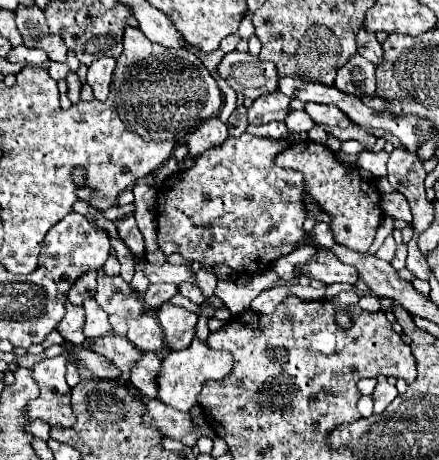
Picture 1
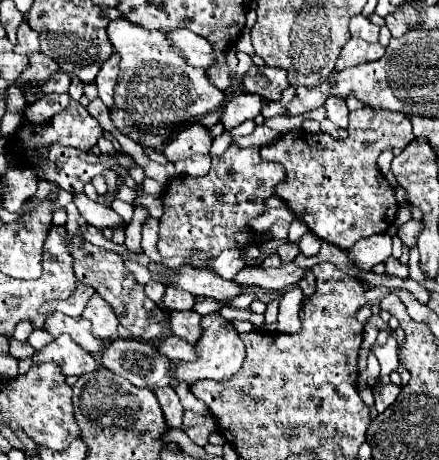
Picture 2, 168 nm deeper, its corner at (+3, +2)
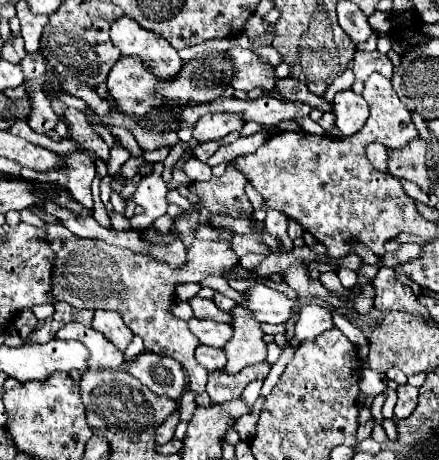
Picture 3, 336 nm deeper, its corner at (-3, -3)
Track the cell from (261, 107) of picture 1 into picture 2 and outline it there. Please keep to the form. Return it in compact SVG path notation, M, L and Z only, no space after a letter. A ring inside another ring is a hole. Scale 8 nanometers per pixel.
M239 93L239 95L231 97L231 99L225 103L225 107L223 107L221 115L219 115L219 123L221 123L227 131L231 131L233 127L241 125L243 121L255 119L255 115L261 113L261 109L263 109L265 103L267 103L267 101L261 99L259 95Z

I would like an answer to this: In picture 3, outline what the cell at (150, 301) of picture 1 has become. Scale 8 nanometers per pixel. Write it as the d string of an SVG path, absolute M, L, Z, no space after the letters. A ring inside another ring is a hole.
M193 296L191 300L187 300L193 308L193 316L195 318L209 318L209 320L215 320L215 322L231 322L231 316L223 310L219 310L213 300L203 300L199 296Z

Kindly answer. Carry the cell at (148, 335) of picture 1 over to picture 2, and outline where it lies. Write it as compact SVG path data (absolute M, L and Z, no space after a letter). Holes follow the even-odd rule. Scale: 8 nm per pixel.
M169 337L161 341L161 349L159 349L165 357L169 357L171 361L195 361L199 355L195 351L195 345L187 343L185 339L179 337Z

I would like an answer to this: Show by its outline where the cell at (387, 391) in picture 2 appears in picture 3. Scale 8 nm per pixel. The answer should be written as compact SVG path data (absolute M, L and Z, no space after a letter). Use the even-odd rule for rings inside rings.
M397 386L397 404L395 404L395 418L407 418L417 406L419 390L415 386Z

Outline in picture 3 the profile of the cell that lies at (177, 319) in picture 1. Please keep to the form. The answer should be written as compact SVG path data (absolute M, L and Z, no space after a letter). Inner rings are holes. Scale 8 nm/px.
M191 318L187 324L189 324L191 332L199 338L199 342L205 344L205 346L223 348L225 342L233 334L229 324L221 324L221 322L215 322L215 320L197 320L197 318Z

